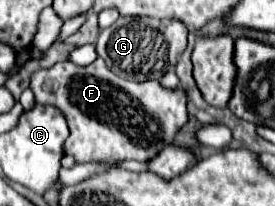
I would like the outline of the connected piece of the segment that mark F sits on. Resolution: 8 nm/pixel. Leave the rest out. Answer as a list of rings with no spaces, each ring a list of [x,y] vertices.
[[[99,57],[95,63],[81,67],[73,61],[55,63],[49,69],[39,69],[31,75],[31,89],[35,93],[35,99],[39,105],[53,105],[67,115],[67,125],[71,135],[65,141],[65,153],[73,155],[77,163],[85,161],[125,161],[125,159],[137,159],[147,161],[155,157],[163,147],[167,147],[175,133],[187,123],[187,97],[181,89],[163,89],[157,81],[127,81],[117,77],[105,61]]]

